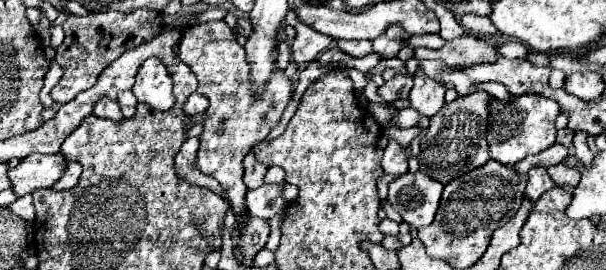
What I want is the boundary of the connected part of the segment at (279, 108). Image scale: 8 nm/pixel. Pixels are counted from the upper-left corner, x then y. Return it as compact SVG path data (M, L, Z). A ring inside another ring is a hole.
M224 21L194 25L190 31L184 33L178 55L186 65L190 65L192 73L198 77L198 93L204 93L210 99L210 109L204 113L202 121L204 128L200 135L196 165L204 175L214 177L222 185L232 203L232 211L240 217L246 209L242 159L248 151L252 151L258 141L264 141L272 127L276 127L276 123L280 121L292 95L292 83L282 71L276 69L268 83L266 99L256 99L256 95L250 91L250 65L244 59L244 49Z

